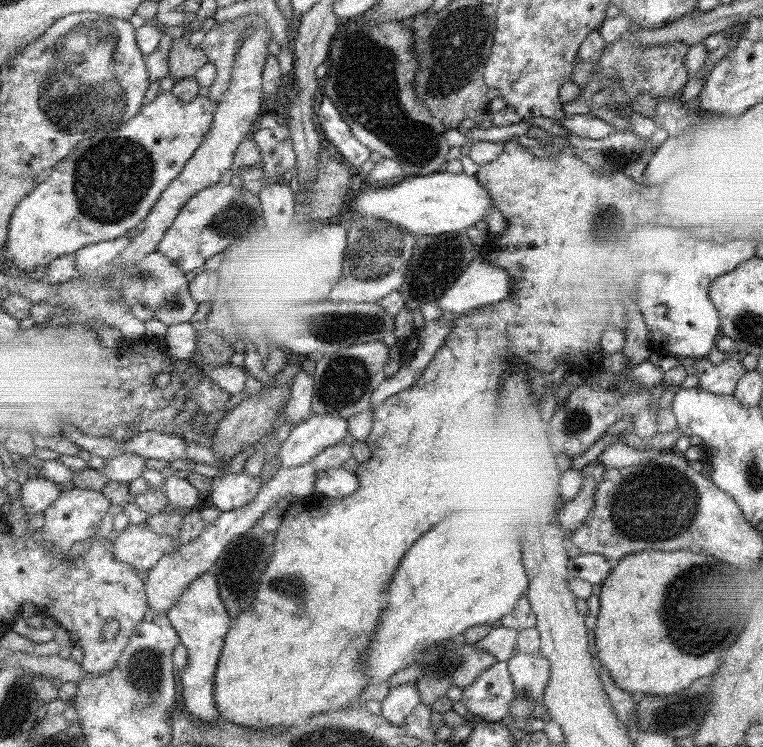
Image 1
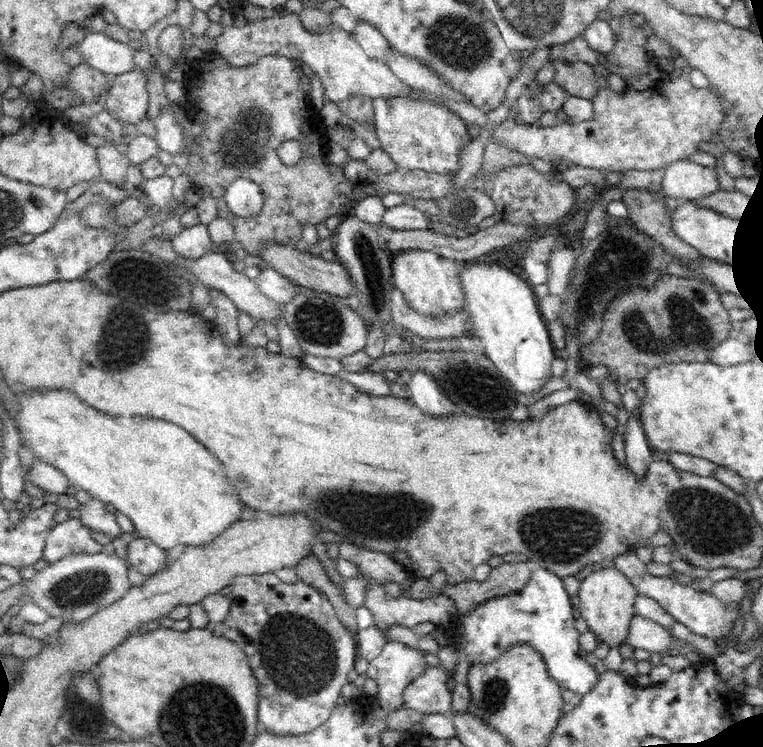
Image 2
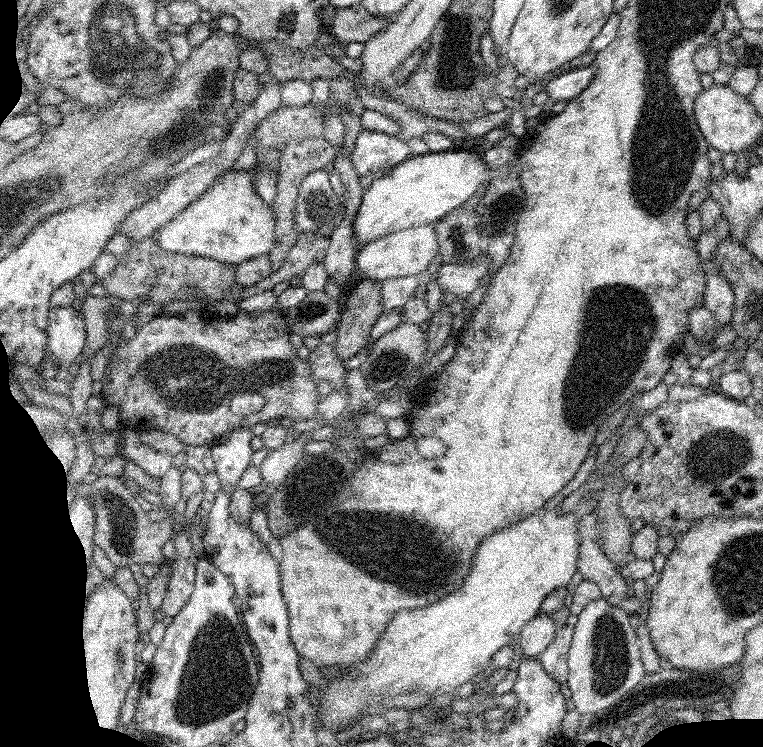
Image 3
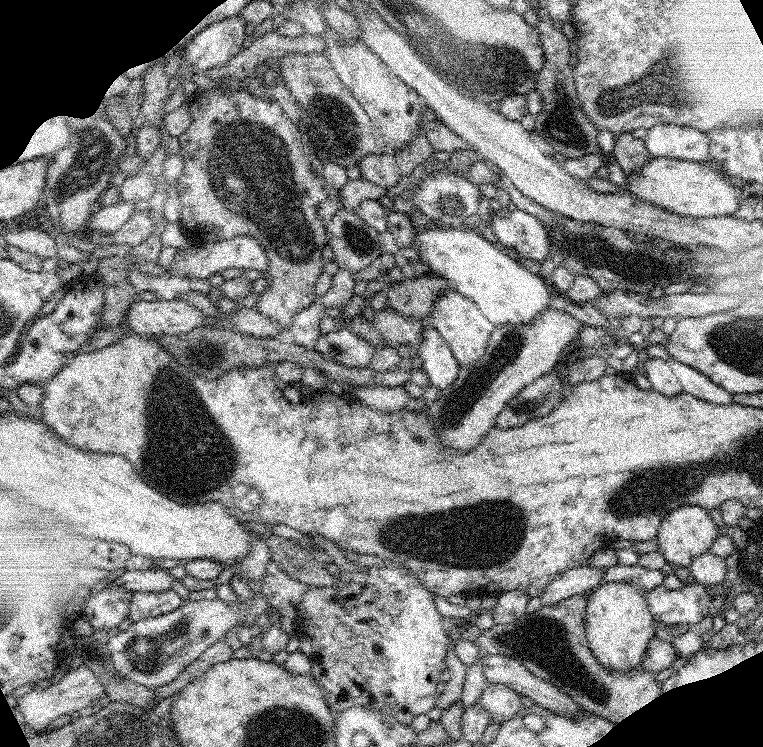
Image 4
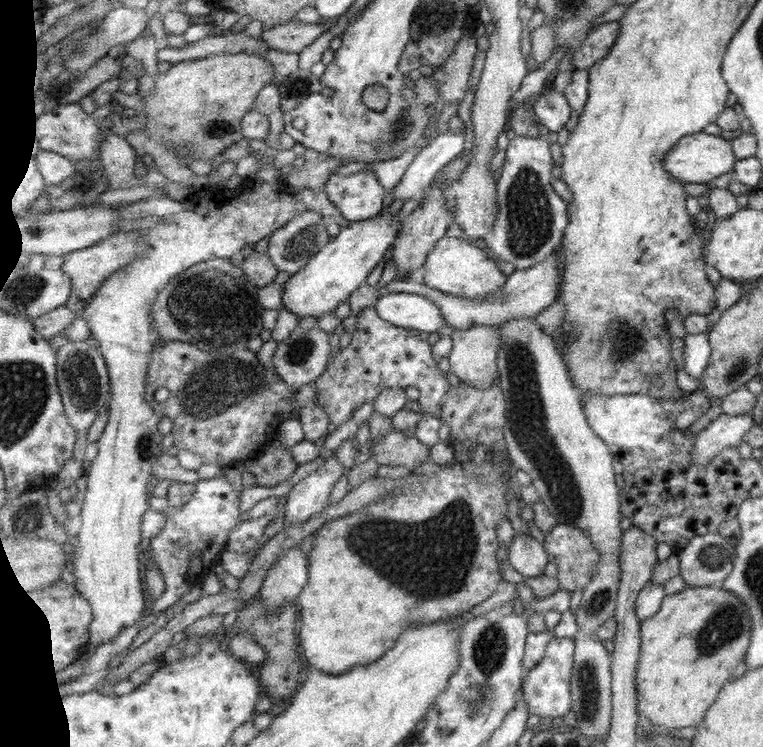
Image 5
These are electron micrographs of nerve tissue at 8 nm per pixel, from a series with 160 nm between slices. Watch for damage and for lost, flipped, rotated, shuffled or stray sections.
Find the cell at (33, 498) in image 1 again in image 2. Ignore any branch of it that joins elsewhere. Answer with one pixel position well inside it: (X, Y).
(114, 59)

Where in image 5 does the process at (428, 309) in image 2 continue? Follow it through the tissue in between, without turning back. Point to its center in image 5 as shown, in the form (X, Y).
(456, 266)

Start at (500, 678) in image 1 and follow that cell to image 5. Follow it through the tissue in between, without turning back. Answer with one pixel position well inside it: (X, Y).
(547, 689)

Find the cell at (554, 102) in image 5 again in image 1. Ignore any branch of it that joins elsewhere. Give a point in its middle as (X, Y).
(586, 126)

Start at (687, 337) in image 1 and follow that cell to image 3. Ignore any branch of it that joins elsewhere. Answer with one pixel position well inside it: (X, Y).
(739, 202)

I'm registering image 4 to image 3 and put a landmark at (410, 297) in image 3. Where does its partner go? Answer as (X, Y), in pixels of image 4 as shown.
(421, 343)

